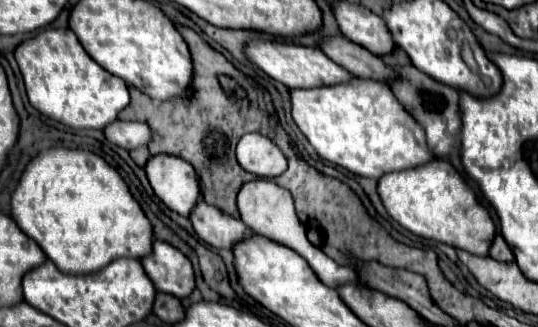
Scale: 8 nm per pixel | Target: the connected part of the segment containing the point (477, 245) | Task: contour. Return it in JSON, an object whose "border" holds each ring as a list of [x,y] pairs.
{"border":[[[434,158],[416,168],[384,174],[376,190],[386,212],[412,234],[444,242],[476,256],[488,254],[490,240],[494,238],[494,222],[450,162]]]}

